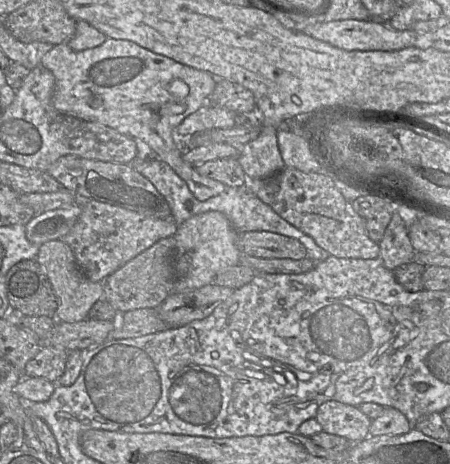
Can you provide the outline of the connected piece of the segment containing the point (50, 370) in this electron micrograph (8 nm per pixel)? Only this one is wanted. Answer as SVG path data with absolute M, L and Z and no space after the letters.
M41 344L38 353L27 362L24 376L43 377L56 382L64 373L68 351L50 344Z

